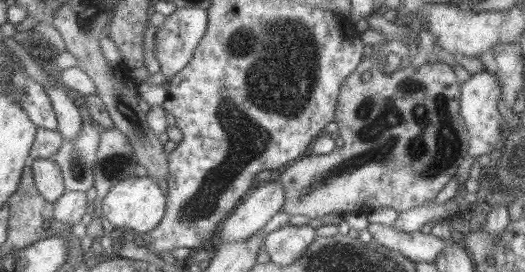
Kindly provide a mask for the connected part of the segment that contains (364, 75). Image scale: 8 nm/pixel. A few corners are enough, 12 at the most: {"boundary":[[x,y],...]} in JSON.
{"boundary":[[446,63],[339,88],[343,147],[278,171],[281,212],[399,213],[467,156]]}

